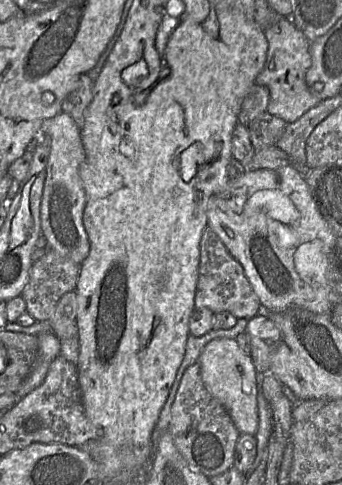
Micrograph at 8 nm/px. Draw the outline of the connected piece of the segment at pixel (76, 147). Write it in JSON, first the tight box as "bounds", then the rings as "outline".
{"bounds":[39,112,90,265],"outline":[[[60,112],[44,121],[39,135],[48,135],[51,139],[40,206],[41,235],[46,238],[48,248],[81,265],[89,253],[90,243],[83,224],[86,192],[81,178],[81,167],[85,152],[80,129],[69,114]]]}

